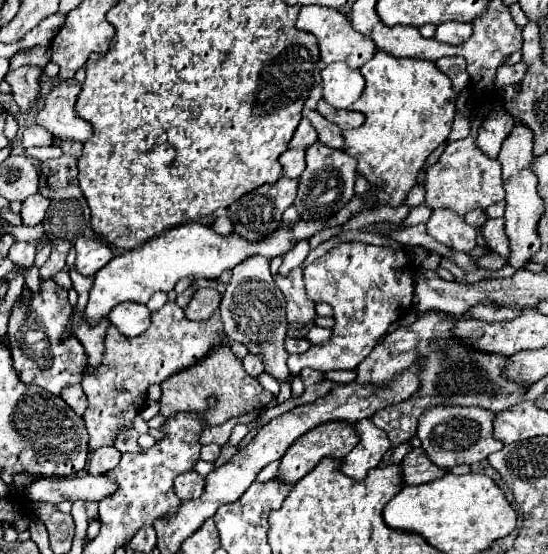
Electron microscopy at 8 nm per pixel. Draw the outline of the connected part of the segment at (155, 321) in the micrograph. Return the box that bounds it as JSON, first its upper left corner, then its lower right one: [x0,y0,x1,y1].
[82,301,248,452]

